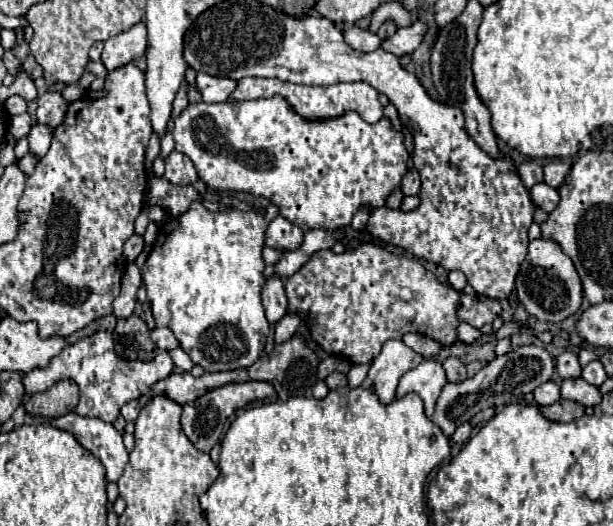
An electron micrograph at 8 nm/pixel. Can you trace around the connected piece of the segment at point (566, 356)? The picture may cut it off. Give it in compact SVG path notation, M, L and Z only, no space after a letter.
M563 352L561 356L557 356L555 360L555 368L559 372L559 376L565 380L565 378L579 378L581 376L581 366L579 366L579 360L577 360L577 354L575 352Z

